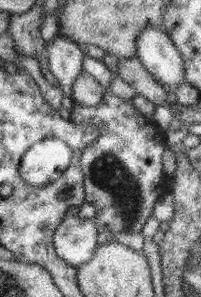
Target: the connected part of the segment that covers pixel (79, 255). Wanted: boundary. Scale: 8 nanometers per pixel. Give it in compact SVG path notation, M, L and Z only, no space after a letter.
M72 211L55 230L55 253L69 265L79 267L93 257L98 247L97 235L93 221L79 218L76 211Z

